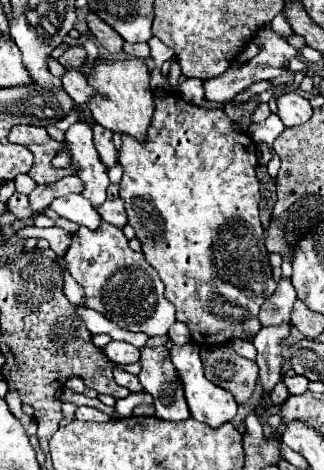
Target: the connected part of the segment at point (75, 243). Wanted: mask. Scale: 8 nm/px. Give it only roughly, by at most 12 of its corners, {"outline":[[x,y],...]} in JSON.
{"outline":[[81,226],[63,258],[87,308],[165,336],[159,274],[119,228]]}

